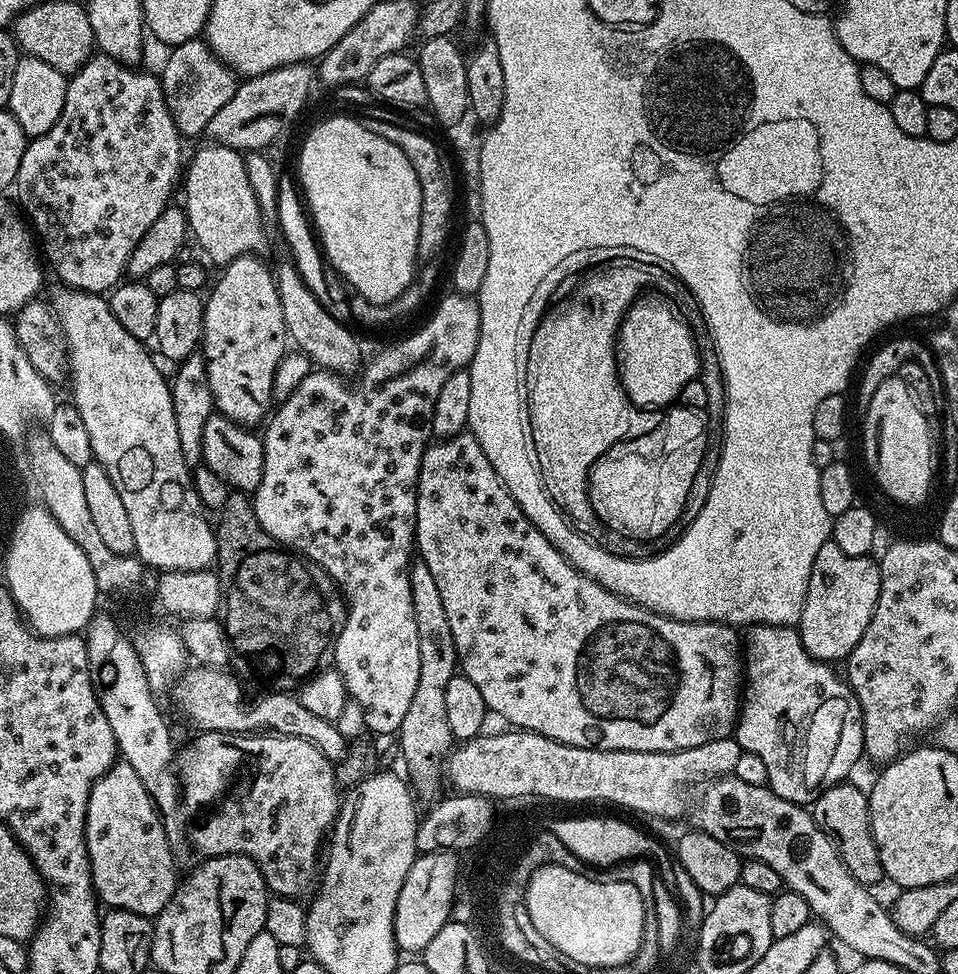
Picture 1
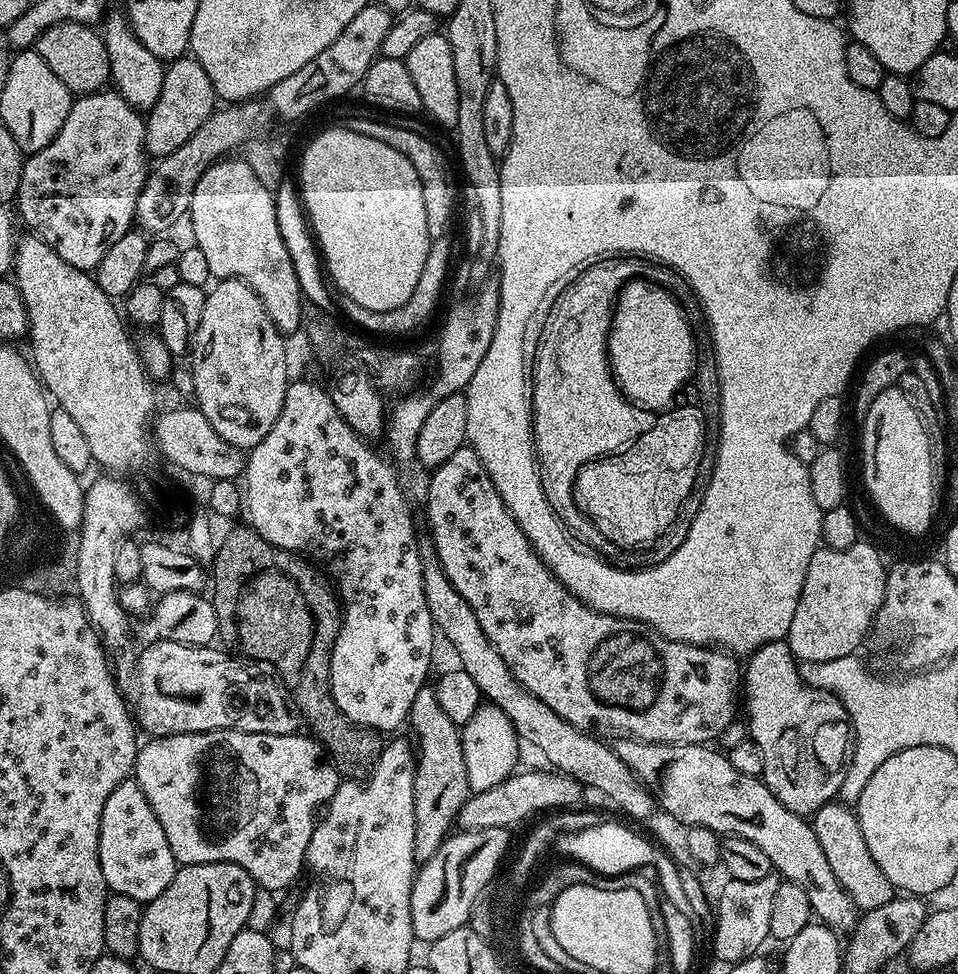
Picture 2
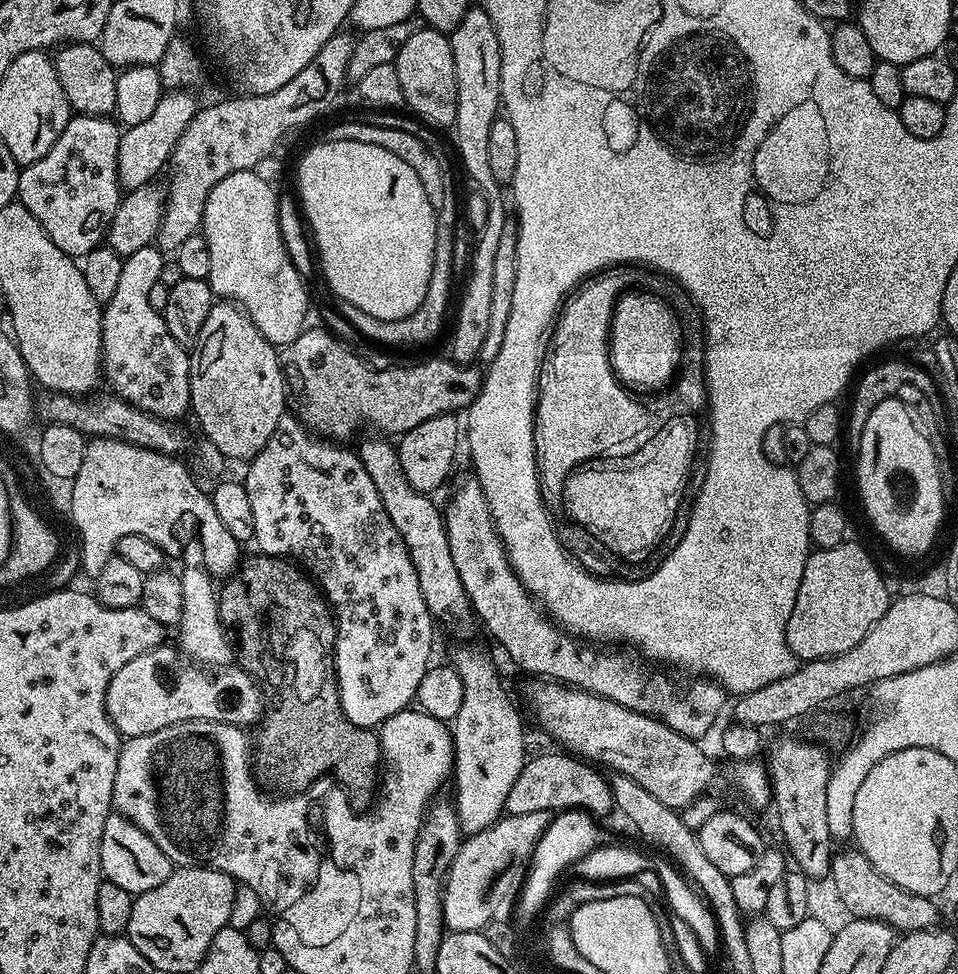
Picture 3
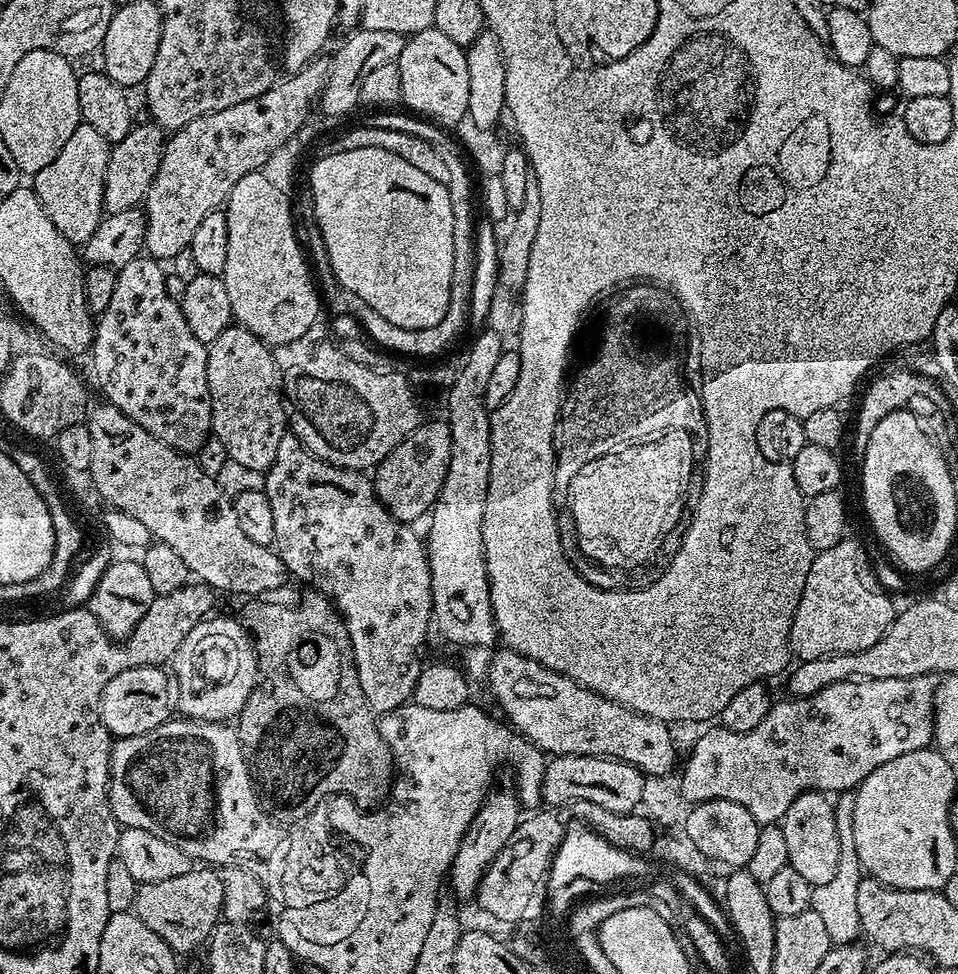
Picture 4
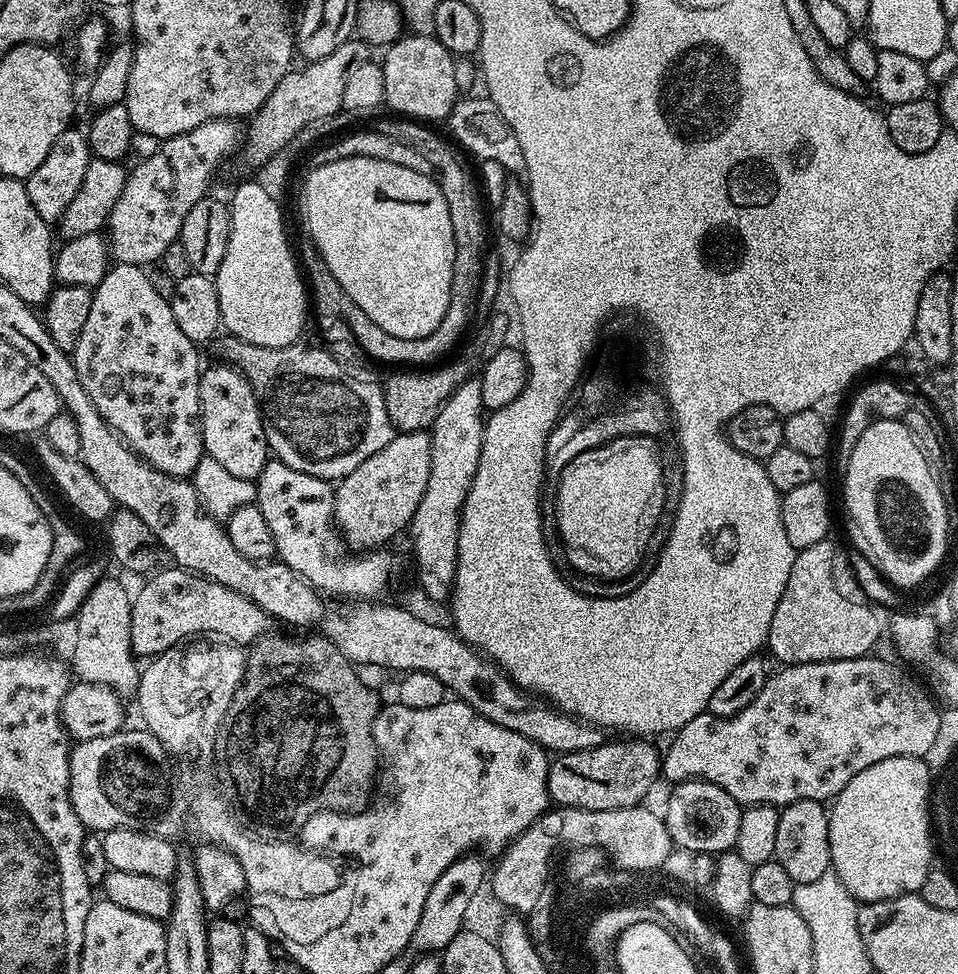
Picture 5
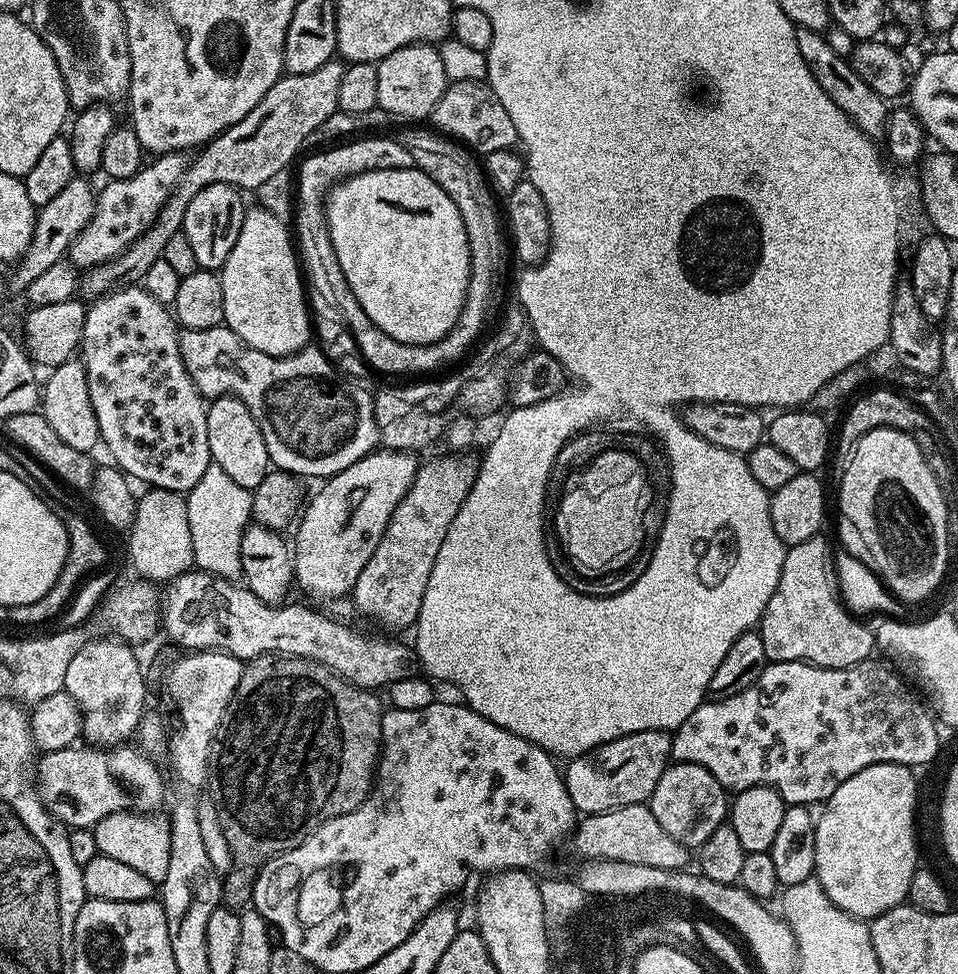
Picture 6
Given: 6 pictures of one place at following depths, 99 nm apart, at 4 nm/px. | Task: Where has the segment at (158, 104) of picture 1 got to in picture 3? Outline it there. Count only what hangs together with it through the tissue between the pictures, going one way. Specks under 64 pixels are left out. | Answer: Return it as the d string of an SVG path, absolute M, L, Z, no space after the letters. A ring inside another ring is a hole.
M73 115L67 126L58 134L54 146L38 162L25 164L20 170L18 182L18 200L38 218L42 230L67 256L83 258L105 243L108 227L122 199L120 175L118 174L118 146L122 128L115 119L106 116Z

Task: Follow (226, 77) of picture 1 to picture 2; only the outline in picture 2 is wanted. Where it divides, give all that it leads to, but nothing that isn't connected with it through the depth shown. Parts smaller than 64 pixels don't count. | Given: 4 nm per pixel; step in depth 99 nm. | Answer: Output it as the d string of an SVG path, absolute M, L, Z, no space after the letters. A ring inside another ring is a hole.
M194 58L173 60L165 67L165 80L162 92L147 113L144 126L144 147L152 158L169 156L178 150L210 118L210 114L218 107L218 97L210 78L206 78L206 70Z

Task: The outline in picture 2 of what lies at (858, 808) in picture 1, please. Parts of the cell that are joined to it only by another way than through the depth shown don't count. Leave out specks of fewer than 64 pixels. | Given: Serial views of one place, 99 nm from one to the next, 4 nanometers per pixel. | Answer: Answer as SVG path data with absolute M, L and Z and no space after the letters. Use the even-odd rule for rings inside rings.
M833 802L822 806L812 815L810 823L818 838L818 846L822 846L822 854L826 854L830 862L830 870L834 870L834 878L842 882L842 888L850 894L857 909L869 912L892 900L893 886L886 874L882 874L878 862L874 862L874 854L870 854L870 846L866 846L866 838L862 838L856 813L849 805Z

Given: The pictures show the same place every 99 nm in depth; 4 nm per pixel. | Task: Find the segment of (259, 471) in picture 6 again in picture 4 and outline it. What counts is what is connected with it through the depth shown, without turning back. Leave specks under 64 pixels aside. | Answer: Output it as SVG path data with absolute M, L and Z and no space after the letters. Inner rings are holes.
M225 326L214 339L207 341L202 356L202 384L206 389L206 424L212 427L213 438L224 447L228 455L225 457L238 466L264 470L270 463L270 445L273 443L272 408L268 405L268 380L260 365L259 347L261 345L251 332L239 326Z

